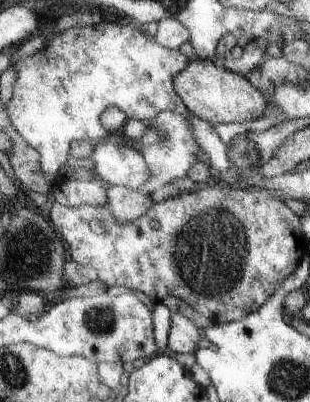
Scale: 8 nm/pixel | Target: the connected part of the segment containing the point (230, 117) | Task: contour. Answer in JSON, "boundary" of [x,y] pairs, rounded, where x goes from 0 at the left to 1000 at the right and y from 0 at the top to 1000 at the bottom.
{"boundary":[[[619,149],[555,199],[581,254],[606,269],[606,284],[639,289],[652,303],[684,308],[781,308],[845,294],[865,279],[865,254],[845,229],[800,209],[800,199],[729,169],[697,169],[684,149]]]}

